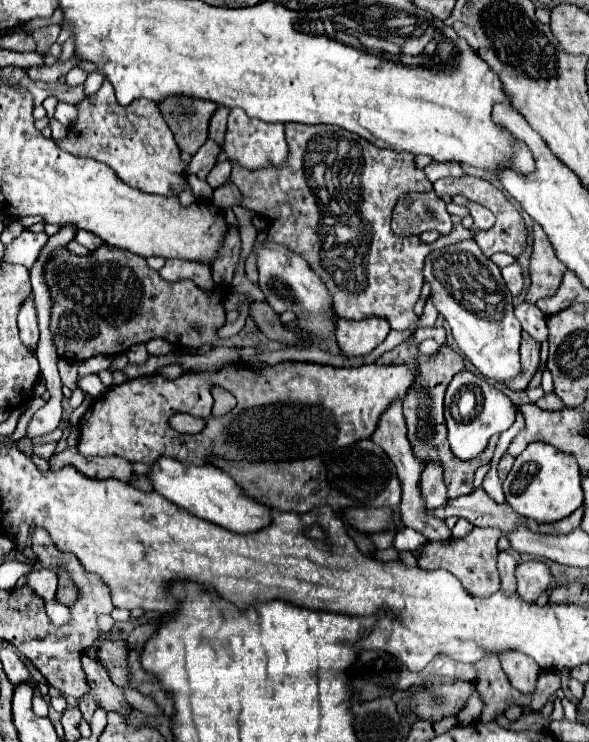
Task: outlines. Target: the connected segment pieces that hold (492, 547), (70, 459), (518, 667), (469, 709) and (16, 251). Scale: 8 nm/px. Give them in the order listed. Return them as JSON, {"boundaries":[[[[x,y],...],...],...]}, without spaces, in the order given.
{"boundaries":[[[[475,528],[467,538],[445,540],[445,542],[427,542],[423,556],[417,560],[423,570],[443,568],[459,578],[463,588],[475,598],[489,598],[499,590],[499,574],[497,574],[497,540],[501,538],[499,528]]],[[[67,448],[49,458],[51,470],[59,470],[65,464],[79,468],[79,472],[91,478],[127,480],[131,476],[131,462],[115,456],[83,456],[77,448]]],[[[503,650],[503,652],[499,652],[499,660],[501,660],[501,666],[513,688],[517,688],[519,692],[525,692],[525,694],[535,690],[539,666],[535,664],[535,660],[531,656],[523,654],[519,650]]],[[[475,690],[475,692],[471,694],[471,698],[467,700],[465,708],[463,708],[457,716],[459,716],[461,724],[469,724],[469,722],[477,722],[479,716],[481,716],[481,712],[483,712],[483,700],[481,700],[479,692]]],[[[25,230],[9,246],[5,246],[3,260],[9,262],[9,264],[15,262],[15,264],[23,264],[23,266],[31,268],[31,264],[39,256],[39,248],[43,248],[45,242],[47,242],[45,232],[29,232],[29,230]]]]}

